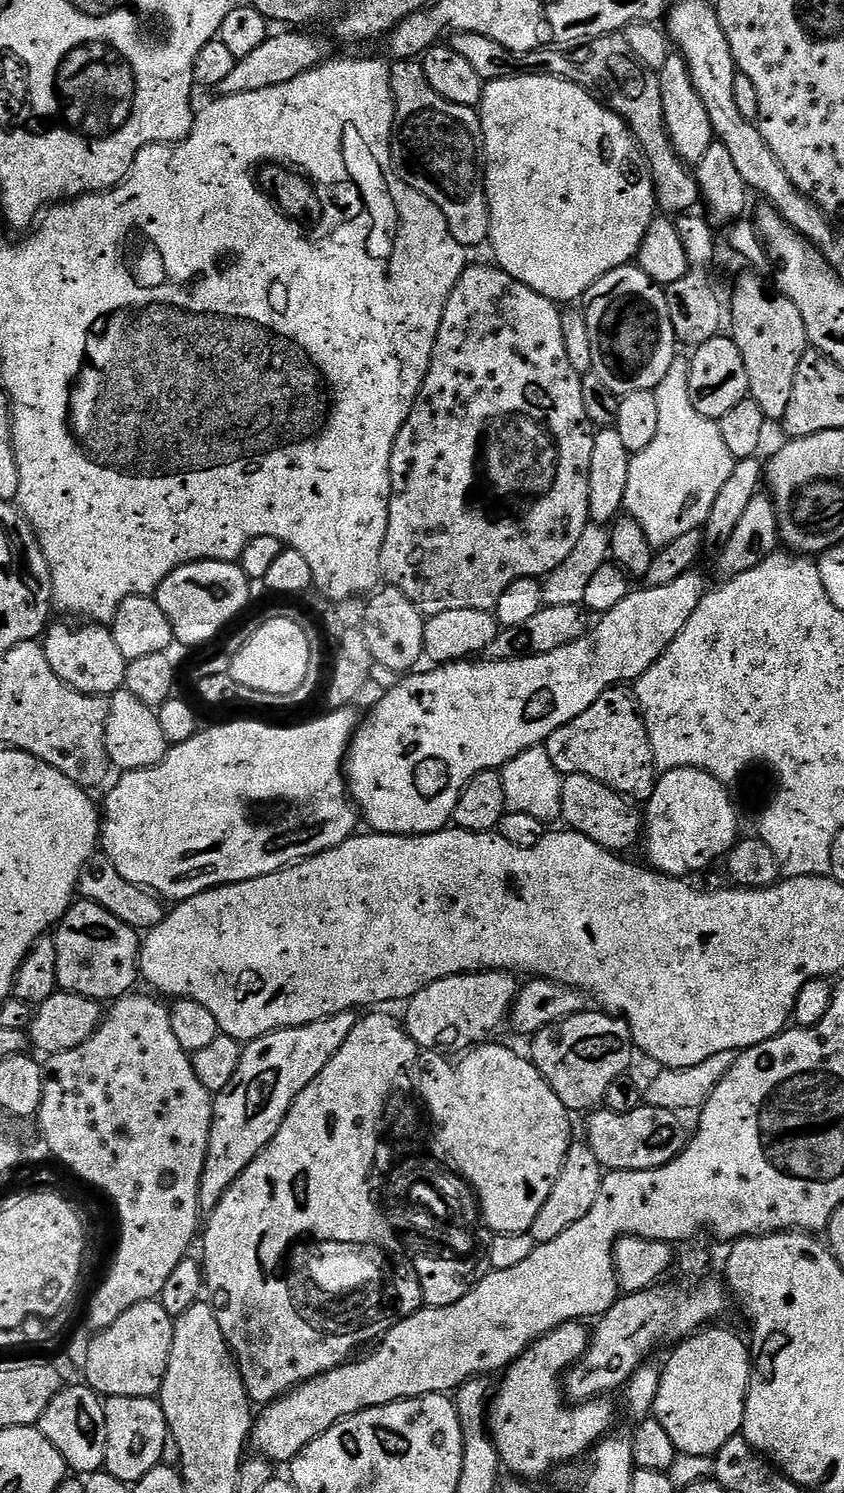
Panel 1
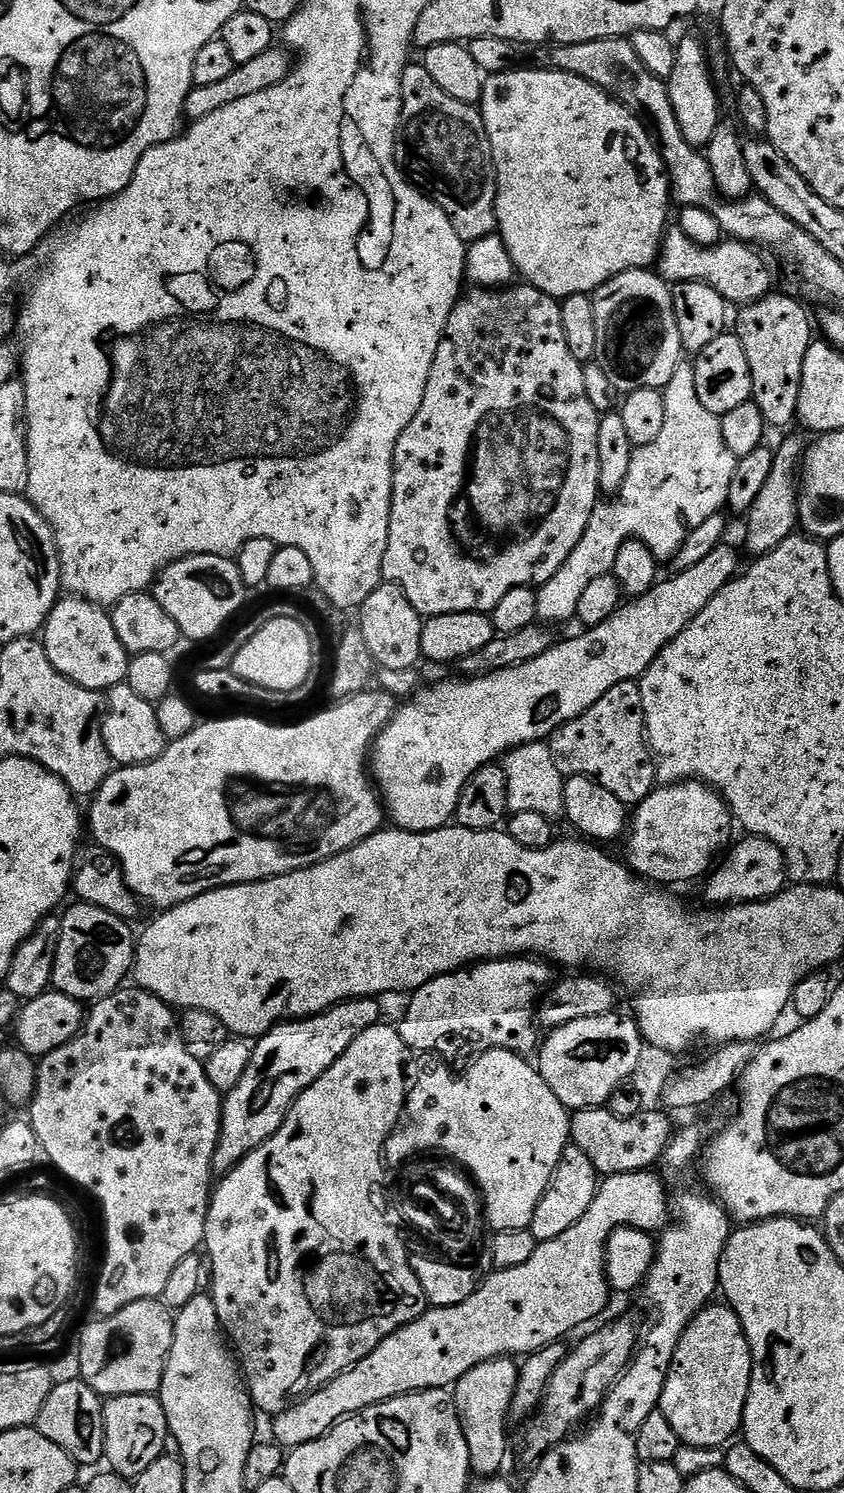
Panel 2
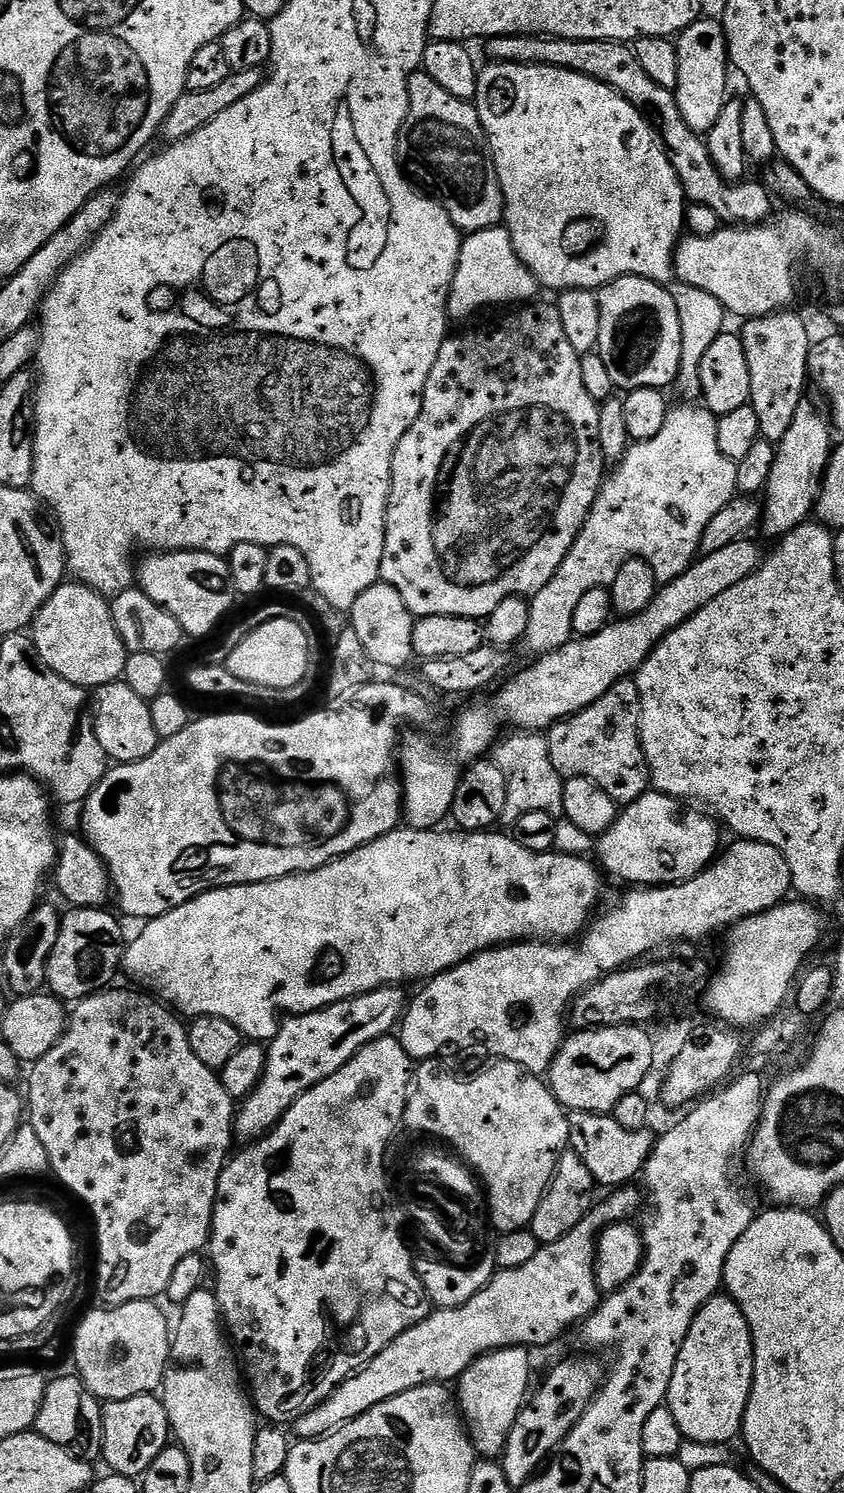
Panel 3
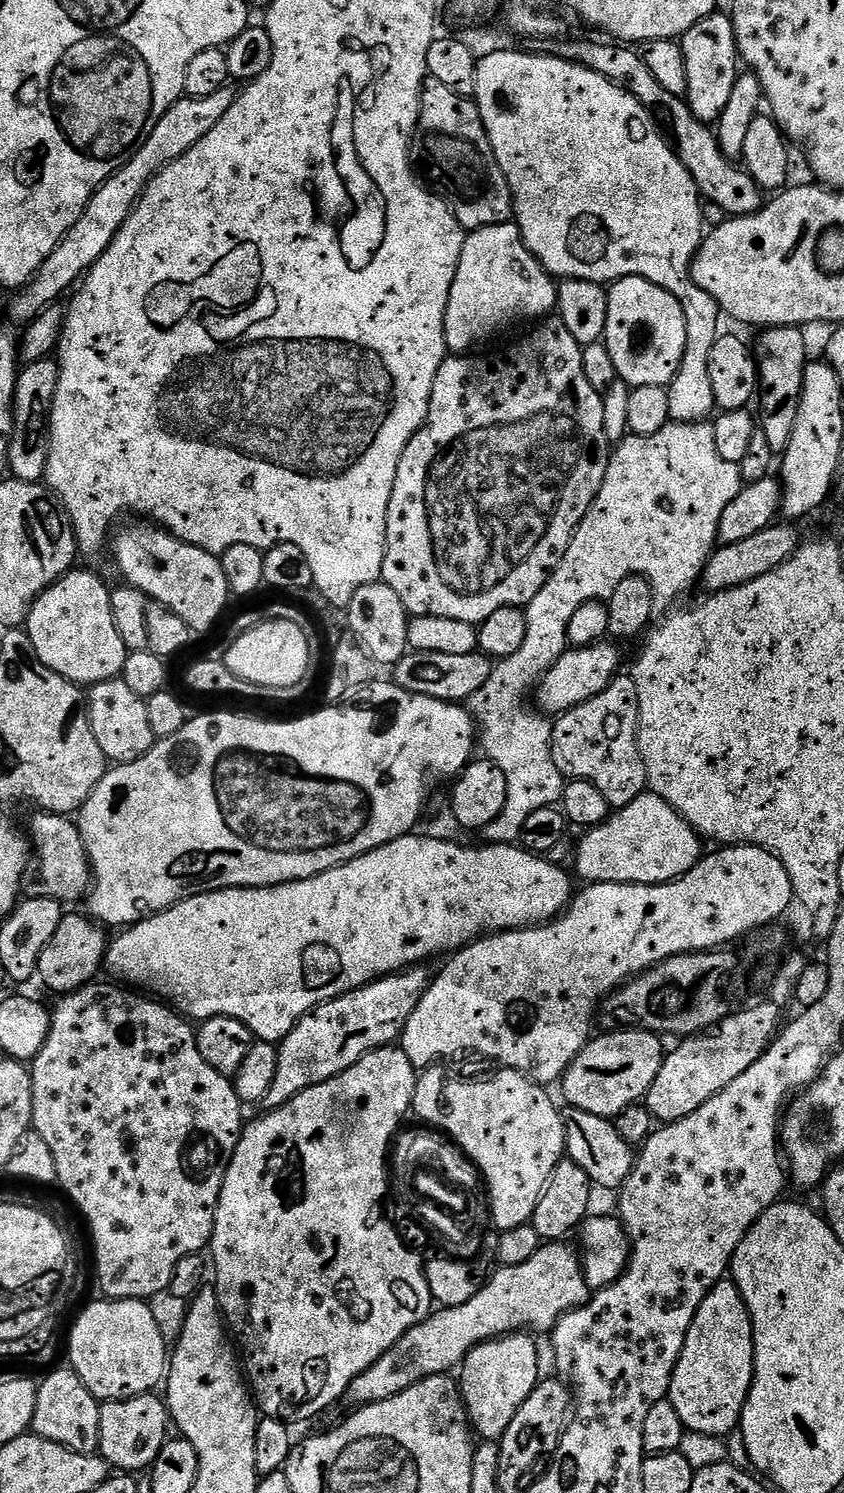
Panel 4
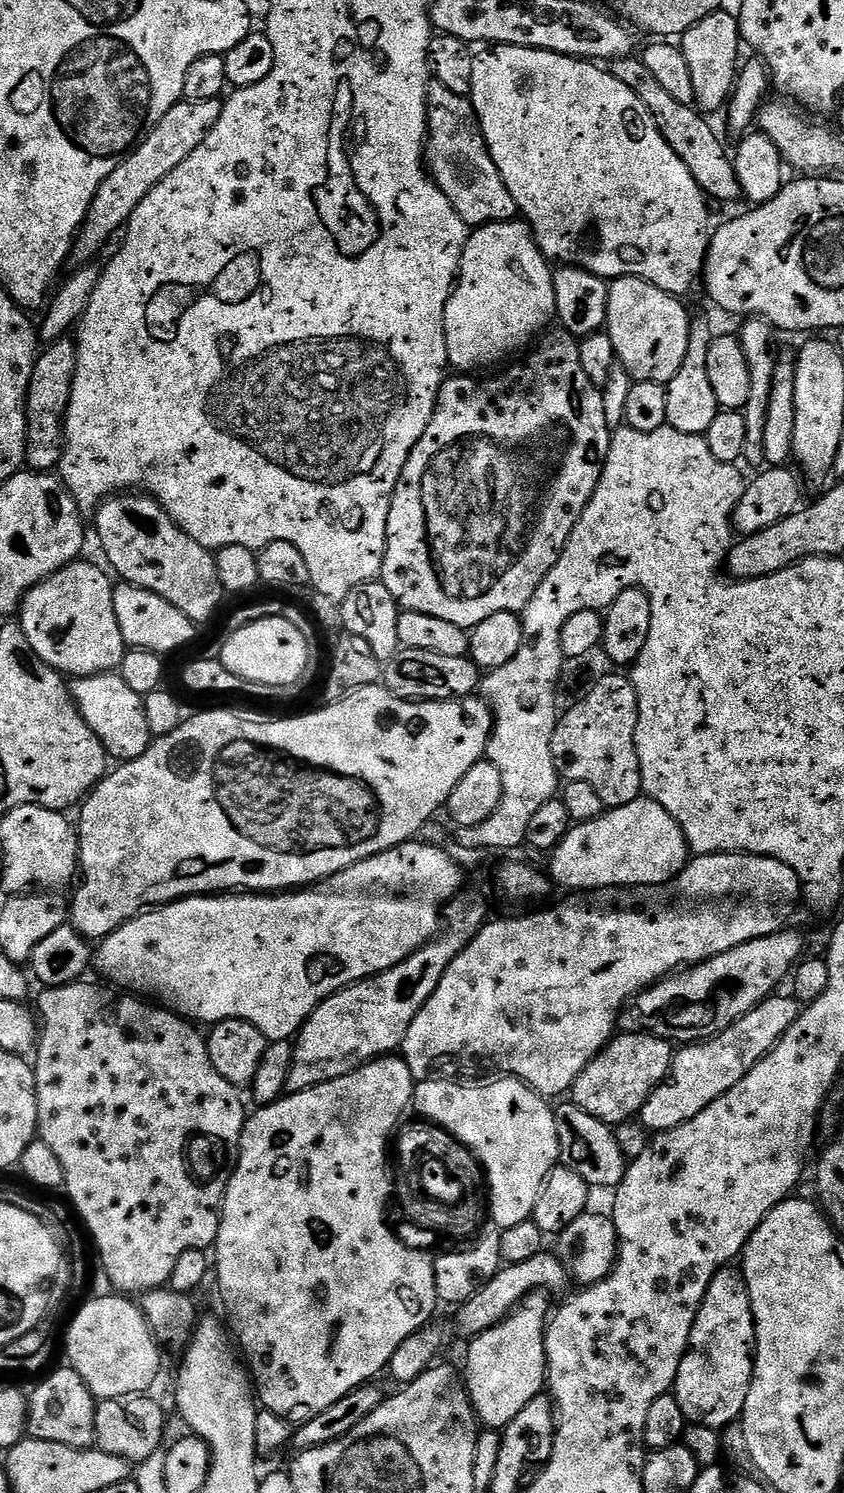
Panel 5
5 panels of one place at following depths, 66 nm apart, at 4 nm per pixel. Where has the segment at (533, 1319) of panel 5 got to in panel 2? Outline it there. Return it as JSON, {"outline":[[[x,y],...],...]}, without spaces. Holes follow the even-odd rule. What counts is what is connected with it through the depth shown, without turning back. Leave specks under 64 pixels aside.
{"outline":[[[501,1358],[474,1366],[454,1386],[452,1401],[456,1403],[462,1434],[466,1434],[466,1446],[470,1446],[470,1466],[477,1477],[495,1477],[508,1460],[508,1420],[519,1377],[517,1361]]]}

